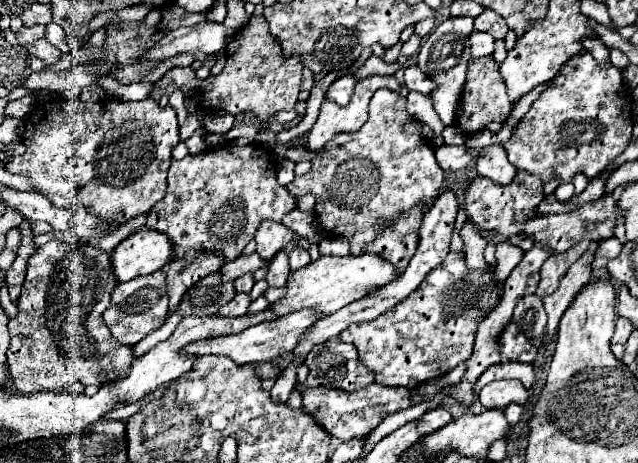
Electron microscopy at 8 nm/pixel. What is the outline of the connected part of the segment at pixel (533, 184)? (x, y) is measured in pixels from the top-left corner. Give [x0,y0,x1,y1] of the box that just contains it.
[464,172,544,236]

